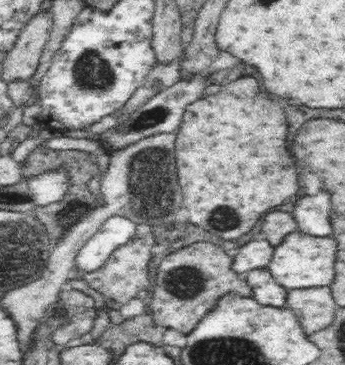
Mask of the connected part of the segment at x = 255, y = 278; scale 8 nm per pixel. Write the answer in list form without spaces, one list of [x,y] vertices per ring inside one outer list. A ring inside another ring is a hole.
[[[256,269],[242,276],[254,292],[253,299],[262,306],[285,308],[288,290],[280,287],[269,270]]]

